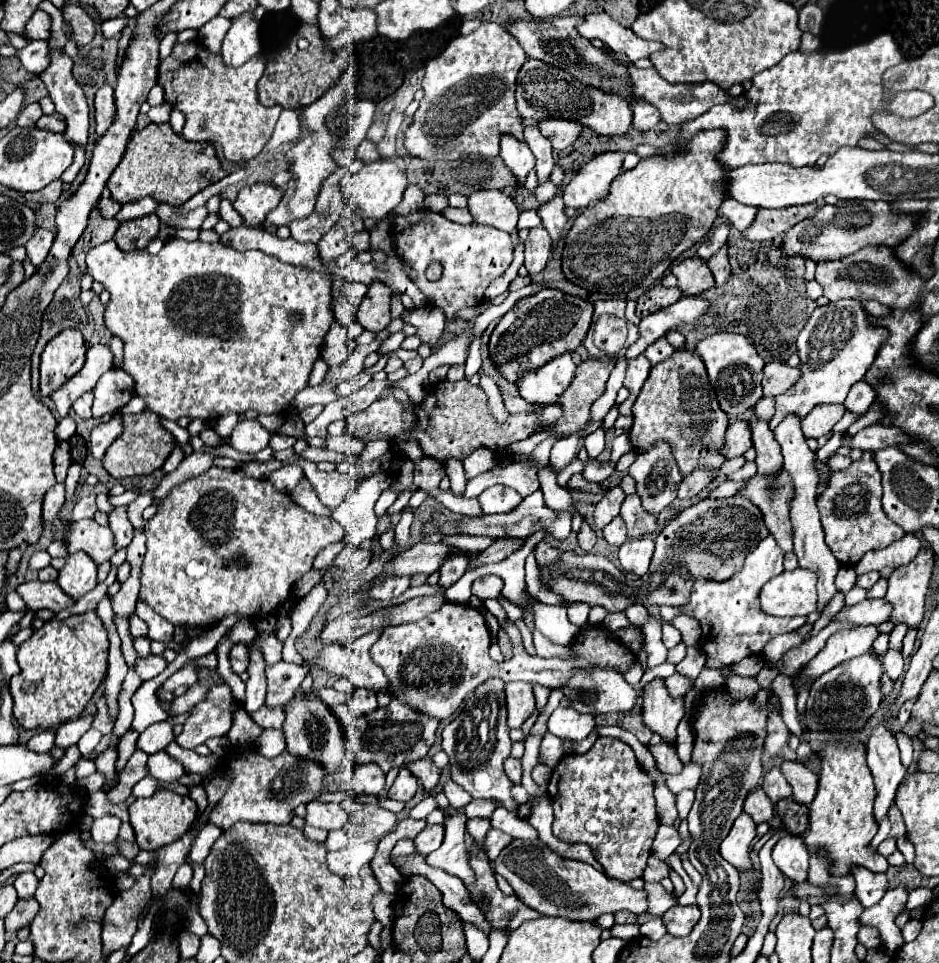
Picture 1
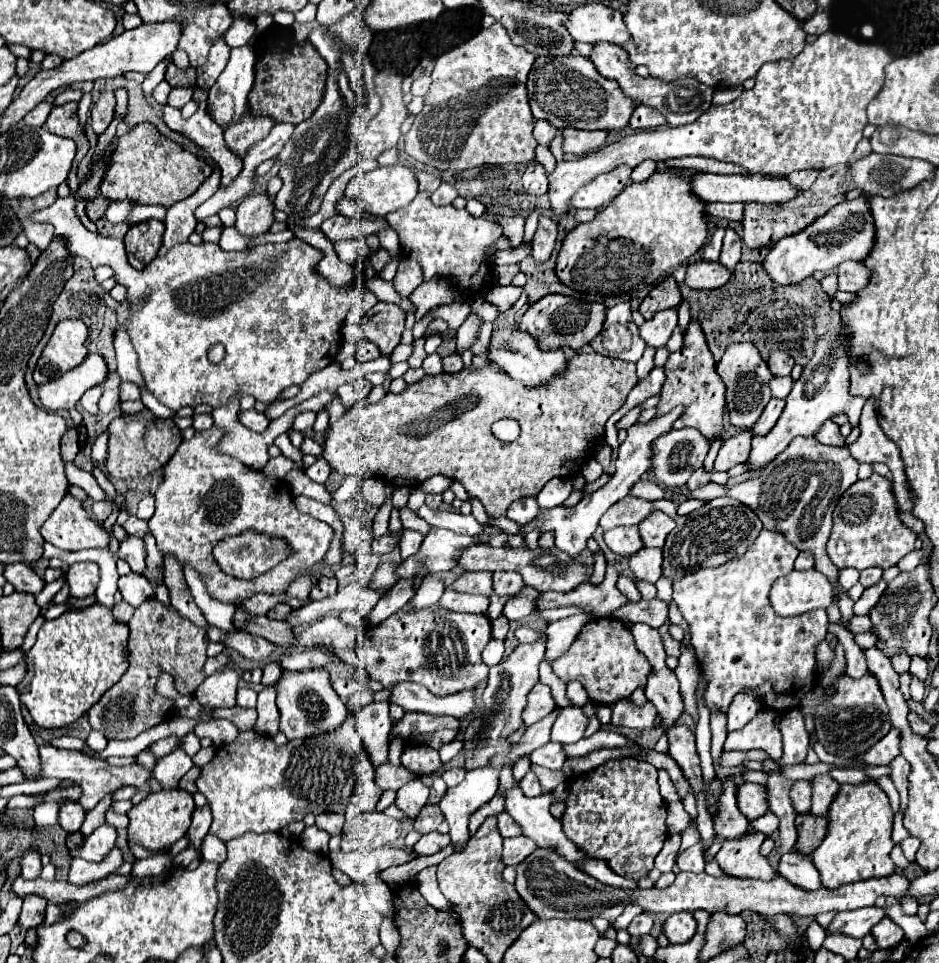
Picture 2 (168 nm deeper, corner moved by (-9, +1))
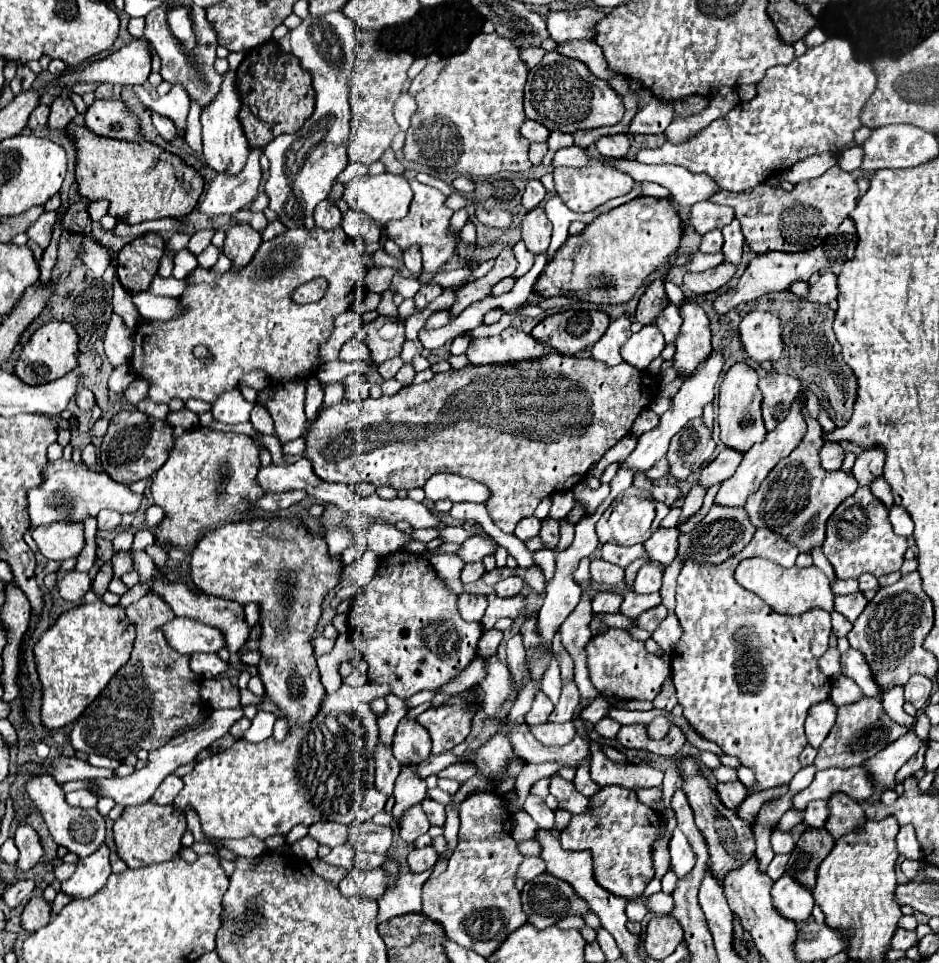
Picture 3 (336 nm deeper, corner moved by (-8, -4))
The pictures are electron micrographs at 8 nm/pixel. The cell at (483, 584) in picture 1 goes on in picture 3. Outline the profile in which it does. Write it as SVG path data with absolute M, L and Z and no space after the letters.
M510 576L510 578L500 580L494 588L496 588L498 596L508 598L508 596L516 596L522 590L522 586L524 586L524 580L520 576Z

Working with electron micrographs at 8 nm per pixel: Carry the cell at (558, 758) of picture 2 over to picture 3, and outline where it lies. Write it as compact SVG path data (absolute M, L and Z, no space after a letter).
M552 776L550 780L550 794L558 800L558 806L562 810L568 810L570 814L590 814L590 798L582 796L572 782L560 776Z

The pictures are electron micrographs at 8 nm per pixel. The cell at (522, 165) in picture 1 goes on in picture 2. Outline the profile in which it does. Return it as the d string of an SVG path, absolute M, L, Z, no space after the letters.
M531 161L527 163L525 167L525 173L523 173L523 189L529 193L529 195L543 195L547 193L547 173L543 169L543 165L539 161Z

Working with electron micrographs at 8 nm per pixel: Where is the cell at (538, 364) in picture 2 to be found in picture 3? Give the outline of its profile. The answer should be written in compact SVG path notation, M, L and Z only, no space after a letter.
M506 328L498 336L474 338L466 350L470 364L504 364L528 358L538 358L548 350L542 348L530 334L516 328Z

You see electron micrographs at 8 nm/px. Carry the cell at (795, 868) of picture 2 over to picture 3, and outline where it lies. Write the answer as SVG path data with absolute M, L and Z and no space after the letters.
M784 874L778 882L772 886L772 902L776 912L780 912L782 918L788 918L792 922L804 922L810 918L814 908L814 898L810 890L804 890L804 886L792 882L788 874Z

